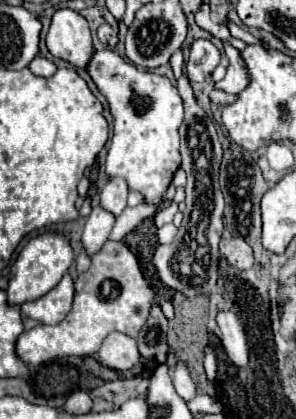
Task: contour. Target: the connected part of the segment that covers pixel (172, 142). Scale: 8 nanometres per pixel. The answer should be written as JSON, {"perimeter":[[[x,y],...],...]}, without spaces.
{"perimeter":[[[105,48],[101,52],[93,54],[93,60],[89,62],[87,70],[97,86],[97,90],[107,98],[109,110],[113,116],[113,138],[107,154],[107,178],[123,178],[129,186],[129,190],[141,192],[147,204],[159,206],[165,200],[165,192],[173,180],[175,170],[181,166],[181,154],[179,154],[179,126],[183,120],[183,100],[177,92],[177,88],[171,84],[169,78],[139,70],[137,66],[125,62],[117,52]]]}

